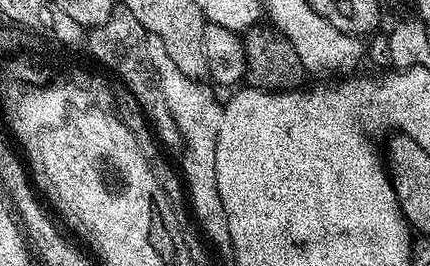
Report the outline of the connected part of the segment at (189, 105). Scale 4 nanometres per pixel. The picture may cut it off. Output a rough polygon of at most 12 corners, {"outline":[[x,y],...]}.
{"outline":[[160,37],[150,66],[182,135],[191,212],[219,193],[216,137],[223,106],[185,77]]}

